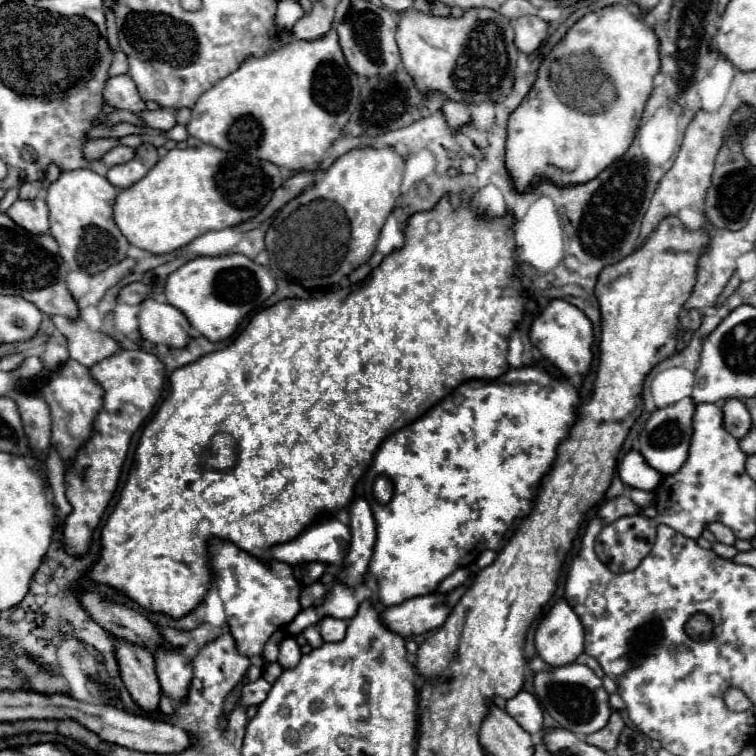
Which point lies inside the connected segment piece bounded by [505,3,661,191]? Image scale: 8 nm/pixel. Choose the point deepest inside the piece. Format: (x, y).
(543, 131)

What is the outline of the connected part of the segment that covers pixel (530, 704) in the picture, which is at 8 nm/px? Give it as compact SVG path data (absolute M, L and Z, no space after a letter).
M519 691L515 697L511 697L505 705L505 711L531 735L541 733L543 729L543 711L537 705L537 699L527 693Z

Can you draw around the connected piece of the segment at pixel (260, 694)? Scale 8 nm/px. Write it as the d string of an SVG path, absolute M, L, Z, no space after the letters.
M259 677L257 681L247 683L243 687L243 691L241 691L241 703L247 705L247 707L249 705L259 705L261 701L265 701L269 689L271 689L271 683L267 683L263 677Z

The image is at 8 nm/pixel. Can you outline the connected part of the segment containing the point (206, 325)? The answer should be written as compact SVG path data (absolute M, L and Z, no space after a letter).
M221 255L221 257L195 257L181 265L167 277L165 297L167 303L179 309L193 329L197 329L209 341L223 341L231 337L241 321L255 311L263 301L273 295L275 279L269 271L245 255Z

